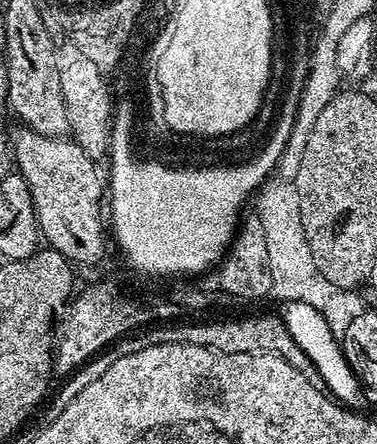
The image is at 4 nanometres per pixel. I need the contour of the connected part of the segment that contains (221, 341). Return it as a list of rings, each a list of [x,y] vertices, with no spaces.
[[[278,314],[244,316],[241,320],[224,320],[221,324],[184,324],[181,328],[152,328],[145,336],[136,335],[132,334],[127,338],[117,340],[107,350],[93,356],[88,363],[80,365],[71,376],[67,377],[61,383],[64,385],[57,392],[55,389],[47,397],[43,407],[39,409],[39,427],[50,426],[50,422],[54,422],[54,418],[59,418],[62,410],[66,410],[66,406],[70,406],[70,402],[74,402],[74,398],[78,398],[78,394],[82,394],[82,390],[86,390],[86,386],[90,386],[90,382],[98,382],[98,378],[102,378],[102,374],[106,374],[106,370],[110,370],[110,366],[114,366],[114,362],[118,362],[118,358],[126,358],[126,354],[138,354],[138,350],[146,350],[146,346],[155,344],[193,344],[194,346],[206,346],[213,352],[229,352],[230,354],[239,352],[278,354],[282,358],[286,358],[286,362],[290,362],[290,366],[294,366],[294,370],[298,370],[298,374],[302,374],[302,378],[306,378],[306,382],[314,385],[321,383],[318,370],[315,369],[310,358],[302,352],[301,347],[291,338],[289,330],[283,324],[283,318]]]

